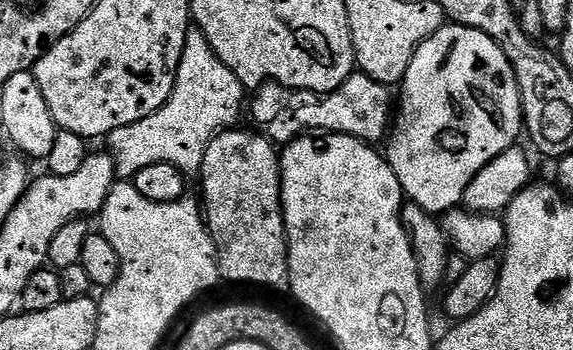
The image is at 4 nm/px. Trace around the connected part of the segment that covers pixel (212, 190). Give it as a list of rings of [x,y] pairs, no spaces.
[[[226,128],[216,134],[211,144],[207,144],[199,171],[199,178],[203,180],[201,206],[216,246],[218,275],[222,281],[239,284],[282,285],[288,279],[289,253],[285,214],[282,212],[281,156],[278,147],[264,133],[241,129]]]

